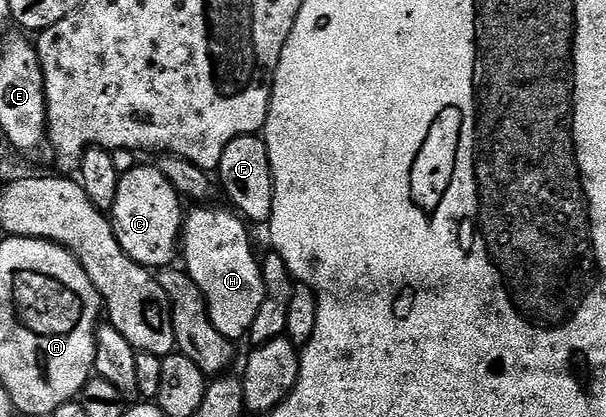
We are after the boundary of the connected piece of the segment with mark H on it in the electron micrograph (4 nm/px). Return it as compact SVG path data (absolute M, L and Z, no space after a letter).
M199 205L195 207L196 211L186 212L181 236L181 267L203 296L217 333L232 341L246 340L250 336L253 320L257 318L257 309L261 309L264 297L263 269L257 255L255 259L254 249L251 248L248 224L234 210L222 211L221 208L213 206L215 205Z

